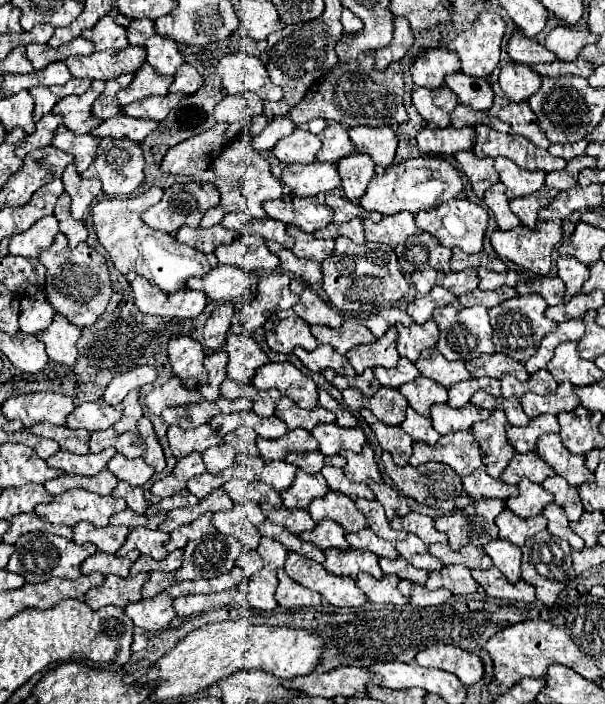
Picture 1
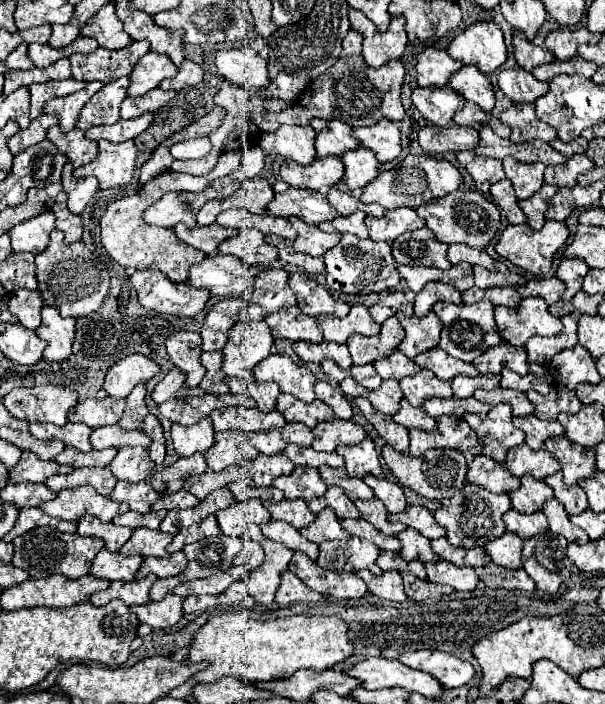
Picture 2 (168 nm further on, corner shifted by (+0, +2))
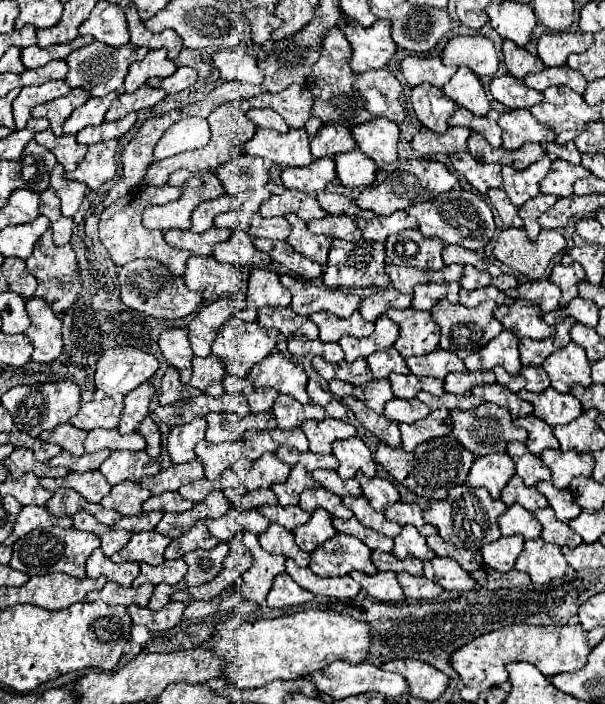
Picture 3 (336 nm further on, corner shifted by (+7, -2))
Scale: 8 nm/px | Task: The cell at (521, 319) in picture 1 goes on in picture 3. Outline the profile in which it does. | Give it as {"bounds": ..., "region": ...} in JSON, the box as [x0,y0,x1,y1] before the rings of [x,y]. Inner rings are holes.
{"bounds":[493,300,553,340],"region":[[[515,300],[511,306],[497,306],[493,314],[505,326],[505,330],[513,332],[517,338],[545,340],[553,336],[553,326],[547,326],[537,306],[525,300]]]}

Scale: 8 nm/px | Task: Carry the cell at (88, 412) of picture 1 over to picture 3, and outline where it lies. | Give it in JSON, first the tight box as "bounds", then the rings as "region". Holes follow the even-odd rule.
{"bounds":[69,398,123,432],"region":[[[103,398],[99,402],[85,402],[69,422],[87,432],[95,428],[117,428],[121,410],[123,402],[113,398]]]}

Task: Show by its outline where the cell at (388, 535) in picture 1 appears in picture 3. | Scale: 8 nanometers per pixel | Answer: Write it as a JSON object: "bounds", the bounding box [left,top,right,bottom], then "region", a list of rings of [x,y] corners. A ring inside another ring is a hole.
{"bounds":[343,496,401,538],"region":[[[345,496],[343,498],[345,506],[355,514],[355,518],[367,526],[367,528],[373,528],[375,532],[379,534],[385,534],[385,536],[391,536],[395,538],[399,532],[401,532],[401,526],[395,524],[395,522],[389,522],[383,512],[377,512],[371,508],[369,500],[365,496],[359,496],[359,498],[353,498],[353,496]]]}

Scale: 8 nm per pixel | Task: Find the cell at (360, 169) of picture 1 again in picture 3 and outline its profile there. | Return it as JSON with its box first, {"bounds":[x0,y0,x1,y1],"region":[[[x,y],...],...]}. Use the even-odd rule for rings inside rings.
{"bounds":[335,150,377,190],"region":[[[361,150],[337,154],[335,164],[337,164],[337,178],[341,186],[345,186],[347,190],[367,188],[375,182],[377,164]]]}

